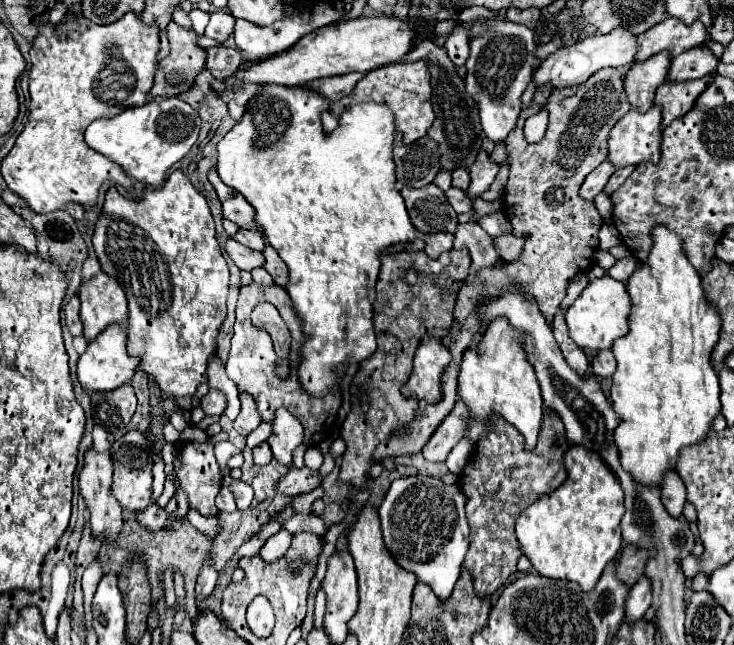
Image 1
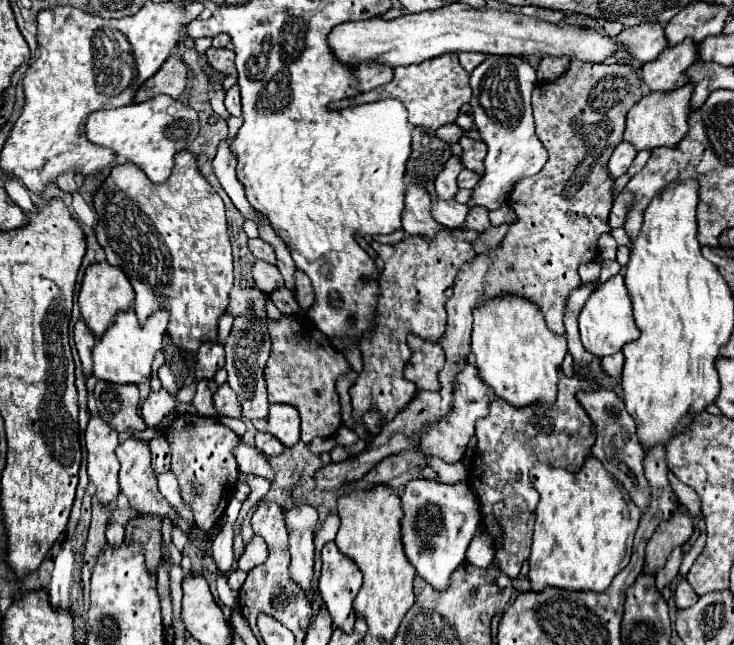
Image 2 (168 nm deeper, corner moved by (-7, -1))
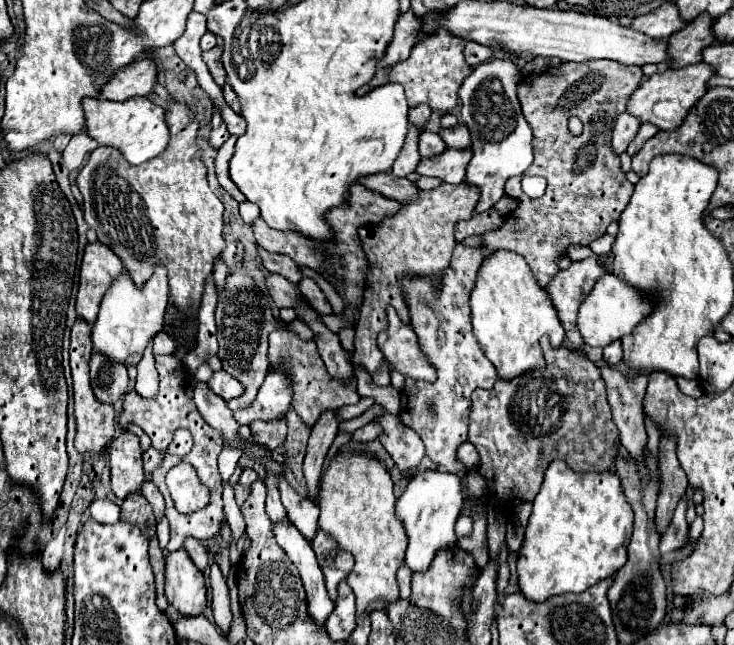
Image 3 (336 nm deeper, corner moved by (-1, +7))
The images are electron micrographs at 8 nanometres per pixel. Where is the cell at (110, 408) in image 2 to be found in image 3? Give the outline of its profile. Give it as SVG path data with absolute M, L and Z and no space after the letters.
M92 354L90 378L92 378L92 390L96 400L104 404L114 404L118 398L122 398L130 382L126 366L106 362L102 354Z

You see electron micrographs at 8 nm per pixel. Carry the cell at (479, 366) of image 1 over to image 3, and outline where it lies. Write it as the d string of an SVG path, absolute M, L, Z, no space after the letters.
M498 250L498 254L492 254L490 258L484 258L484 262L478 270L476 286L470 294L470 308L472 308L474 336L476 336L478 344L482 346L486 358L494 364L498 376L502 380L514 380L514 378L518 378L518 376L522 376L530 370L544 368L544 358L542 358L542 348L540 348L540 338L542 336L548 336L552 348L556 348L564 342L564 328L558 320L558 314L556 314L548 294L536 284L534 274L530 272L528 264L514 252Z

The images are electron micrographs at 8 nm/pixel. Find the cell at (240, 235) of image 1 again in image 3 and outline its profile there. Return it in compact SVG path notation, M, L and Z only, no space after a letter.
M258 246L258 254L260 254L260 260L264 264L264 268L268 272L276 272L276 274L282 274L284 278L288 278L292 284L298 284L300 278L302 278L302 272L298 270L296 262L284 254L274 254L274 252L268 252L264 248Z

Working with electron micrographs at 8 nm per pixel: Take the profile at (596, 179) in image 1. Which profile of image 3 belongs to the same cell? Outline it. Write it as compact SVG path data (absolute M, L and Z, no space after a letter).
M628 112L618 116L614 132L612 132L612 150L616 156L626 152L628 144L634 140L638 128L640 128L640 122L636 118L632 118Z

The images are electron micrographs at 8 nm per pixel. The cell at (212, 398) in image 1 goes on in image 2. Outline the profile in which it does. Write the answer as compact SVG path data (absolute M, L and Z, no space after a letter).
M222 384L214 392L214 406L224 416L230 416L230 418L238 418L240 416L240 402L236 398L236 392L228 384Z

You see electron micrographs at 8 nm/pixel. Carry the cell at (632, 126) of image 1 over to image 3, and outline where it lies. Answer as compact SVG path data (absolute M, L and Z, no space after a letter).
M704 62L684 66L684 68L678 68L678 70L668 68L664 72L658 72L654 76L650 76L646 82L640 84L640 88L630 96L626 110L634 118L638 118L640 122L650 122L660 130L668 130L668 132L678 130L682 126L684 118L688 116L690 108L706 92L706 82L708 82L710 74L712 74L712 70Z

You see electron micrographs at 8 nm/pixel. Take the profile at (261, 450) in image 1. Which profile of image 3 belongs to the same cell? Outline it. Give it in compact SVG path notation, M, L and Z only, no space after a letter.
M278 420L278 422L252 422L250 424L250 432L254 442L266 446L268 450L276 450L284 444L286 440L286 420Z

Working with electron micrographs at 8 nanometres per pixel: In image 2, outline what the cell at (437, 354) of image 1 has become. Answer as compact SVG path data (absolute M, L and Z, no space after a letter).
M408 336L408 346L412 350L412 356L408 364L404 366L404 378L416 384L418 390L440 390L438 372L444 366L444 350L440 344L414 340L414 336Z

